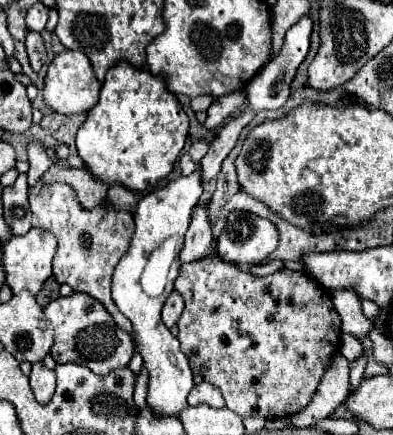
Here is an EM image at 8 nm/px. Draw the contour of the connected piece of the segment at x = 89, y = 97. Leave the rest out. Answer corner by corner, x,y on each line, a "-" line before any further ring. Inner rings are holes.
63,51
53,57
53,61
47,67
47,77
43,85
43,99
49,109
61,115
73,115
73,113
87,113
99,99
101,83
97,81
89,59
81,51

